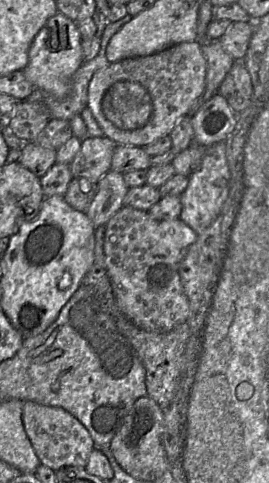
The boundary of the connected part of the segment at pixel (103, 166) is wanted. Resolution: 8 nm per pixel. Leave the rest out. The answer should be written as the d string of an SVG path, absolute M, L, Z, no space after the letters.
M106 136L83 140L80 150L69 164L73 178L83 177L97 183L111 170L116 145Z

